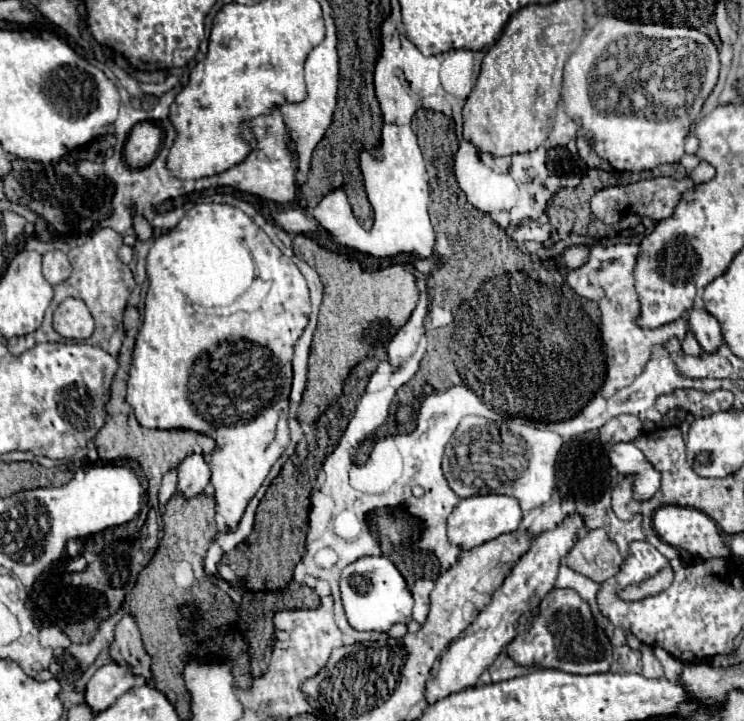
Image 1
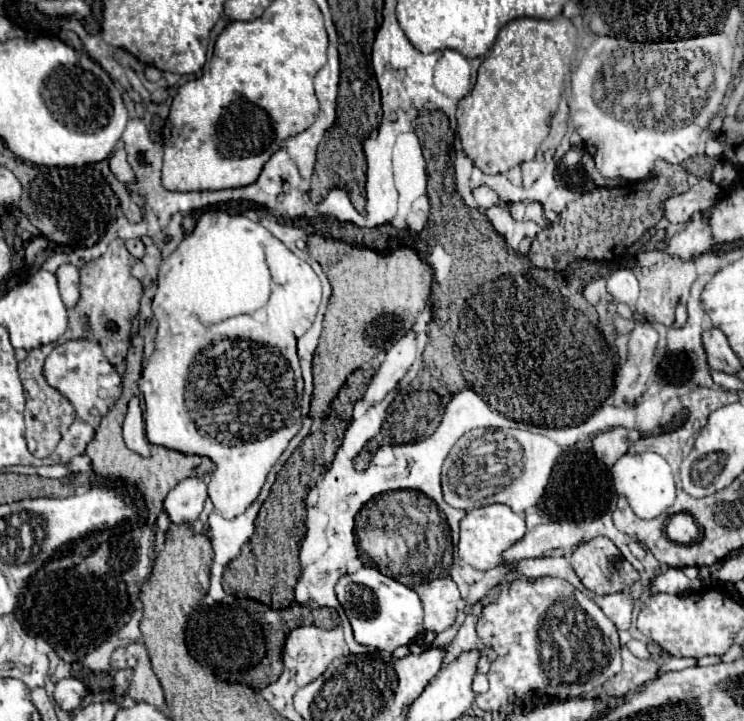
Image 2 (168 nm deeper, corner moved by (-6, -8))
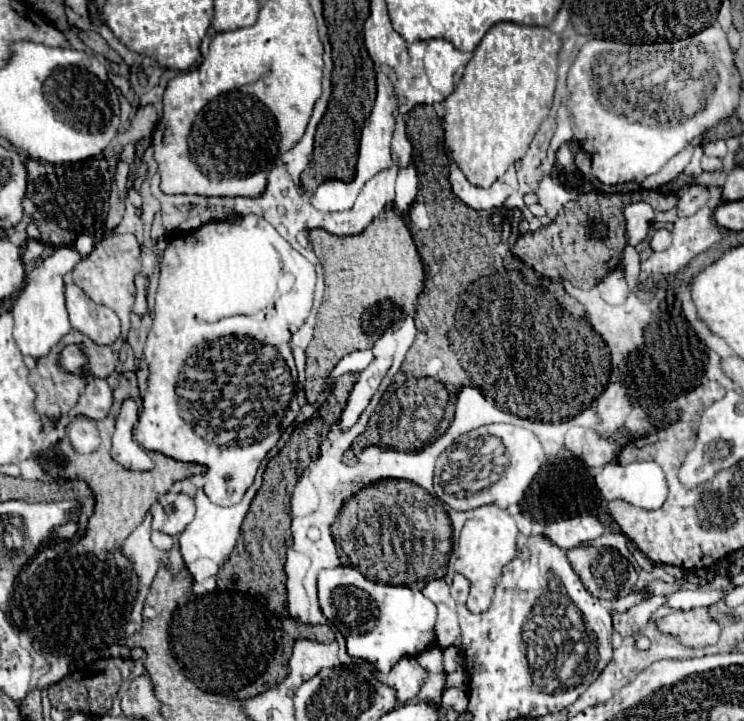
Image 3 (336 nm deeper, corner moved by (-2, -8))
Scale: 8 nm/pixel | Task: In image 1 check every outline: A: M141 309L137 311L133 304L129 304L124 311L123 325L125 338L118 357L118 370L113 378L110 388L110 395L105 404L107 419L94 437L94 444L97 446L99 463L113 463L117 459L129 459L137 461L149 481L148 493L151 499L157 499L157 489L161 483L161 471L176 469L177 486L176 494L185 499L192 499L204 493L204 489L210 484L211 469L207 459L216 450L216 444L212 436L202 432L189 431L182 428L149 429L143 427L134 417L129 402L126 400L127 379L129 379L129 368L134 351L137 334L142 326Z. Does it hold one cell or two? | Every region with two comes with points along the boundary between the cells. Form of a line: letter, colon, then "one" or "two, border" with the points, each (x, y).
A: two, border (207, 457), (203, 454), (192, 452), (176, 468)

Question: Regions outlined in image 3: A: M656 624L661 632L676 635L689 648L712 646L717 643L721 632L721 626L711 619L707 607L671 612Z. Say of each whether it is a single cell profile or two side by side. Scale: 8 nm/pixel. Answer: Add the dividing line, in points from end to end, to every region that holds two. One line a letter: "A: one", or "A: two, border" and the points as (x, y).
A: one

